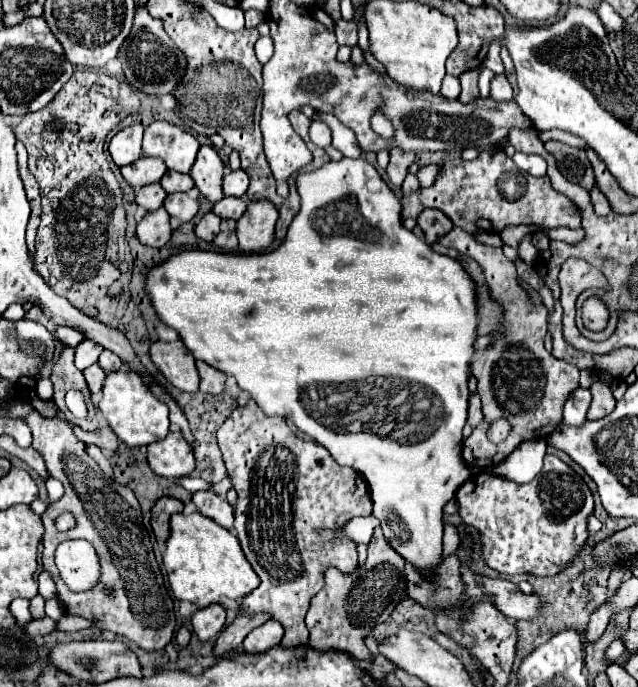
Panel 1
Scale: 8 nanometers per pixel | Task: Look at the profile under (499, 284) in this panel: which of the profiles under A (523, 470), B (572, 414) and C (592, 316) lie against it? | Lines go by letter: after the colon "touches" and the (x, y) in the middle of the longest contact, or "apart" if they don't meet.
A: touches (515, 449)
B: touches (566, 400)
C: apart

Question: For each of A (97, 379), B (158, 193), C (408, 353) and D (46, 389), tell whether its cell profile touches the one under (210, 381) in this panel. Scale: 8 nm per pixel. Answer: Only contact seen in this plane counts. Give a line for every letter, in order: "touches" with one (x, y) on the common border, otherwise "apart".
A: apart
B: apart
C: touches (212, 366)
D: apart

